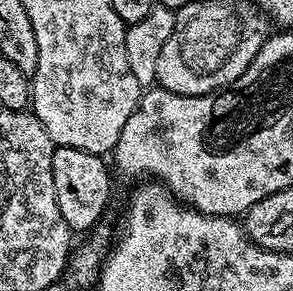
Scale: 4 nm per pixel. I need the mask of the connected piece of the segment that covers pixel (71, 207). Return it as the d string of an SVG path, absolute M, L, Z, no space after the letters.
M57 145L52 150L52 170L54 171L54 195L58 195L58 211L66 219L69 229L77 234L87 234L101 224L108 200L112 197L112 181L108 178L105 158L99 153L82 151L78 147Z

